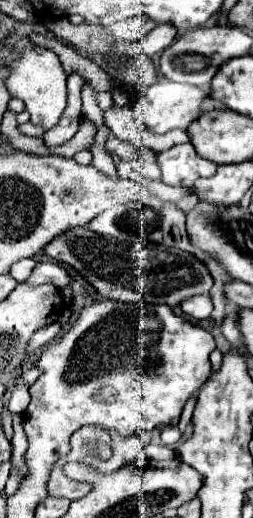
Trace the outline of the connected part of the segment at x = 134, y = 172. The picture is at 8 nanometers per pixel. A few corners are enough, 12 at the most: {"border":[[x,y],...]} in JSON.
{"border":[[153,150],[117,164],[119,178],[141,182],[161,178]]}

